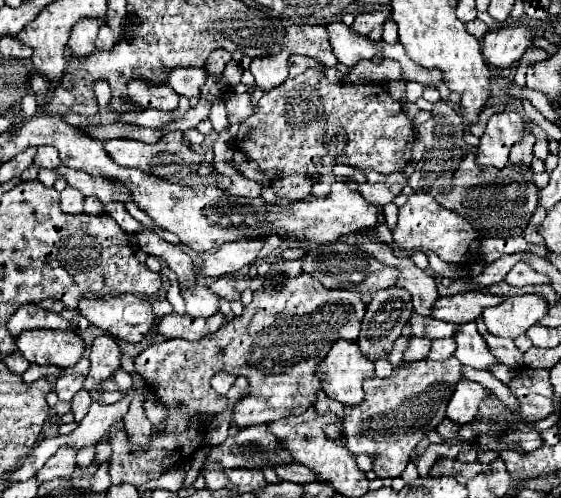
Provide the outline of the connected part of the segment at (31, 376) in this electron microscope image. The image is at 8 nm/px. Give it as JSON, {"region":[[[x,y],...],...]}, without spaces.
{"region":[[[31,365],[25,373],[23,373],[23,381],[25,383],[33,383],[41,377],[59,377],[61,369],[59,367],[39,367],[39,365]]]}

